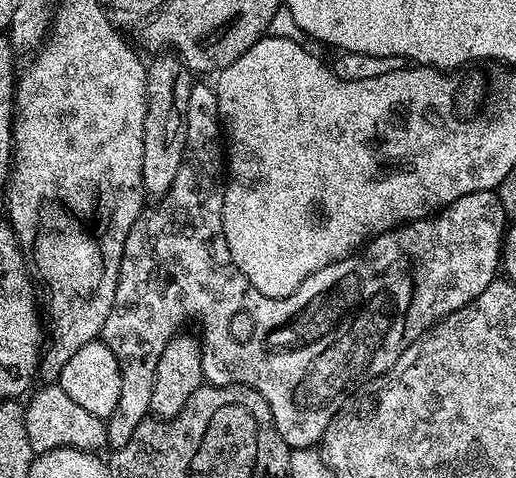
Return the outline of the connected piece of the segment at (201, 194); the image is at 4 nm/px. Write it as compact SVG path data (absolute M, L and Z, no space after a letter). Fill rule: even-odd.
M199 80L192 85L189 92L189 108L187 109L187 149L183 152L183 163L173 179L169 192L158 199L155 207L144 209L139 219L133 224L129 236L125 240L121 272L117 280L117 292L113 296L113 308L109 312L109 320L105 320L101 341L113 352L117 364L123 362L121 372L121 390L127 390L127 366L135 366L135 390L127 390L127 394L135 394L135 398L143 398L143 402L151 405L153 396L153 376L157 372L157 360L161 360L161 352L165 352L171 343L167 334L173 338L187 319L198 324L201 332L200 350L202 352L202 372L204 381L212 386L250 386L261 381L259 366L271 366L271 358L277 360L281 356L281 346L291 350L291 338L299 338L299 330L303 330L303 318L311 318L311 314L331 314L327 322L335 322L335 318L347 318L355 306L351 306L351 298L345 294L355 294L355 286L347 290L347 270L331 270L321 268L313 280L305 279L301 288L297 288L299 298L291 295L284 298L273 298L259 293L243 273L232 263L229 244L223 231L223 187L225 185L225 146L221 141L221 123L217 96L214 85ZM220 296L219 302L227 311L223 318L219 314L207 315L202 308L209 308Z

